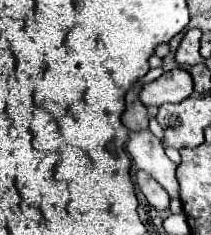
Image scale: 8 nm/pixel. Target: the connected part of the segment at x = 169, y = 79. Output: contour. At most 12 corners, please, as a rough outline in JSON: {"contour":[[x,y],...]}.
{"contour":[[183,68],[165,72],[141,90],[145,106],[181,102],[193,92]]}

